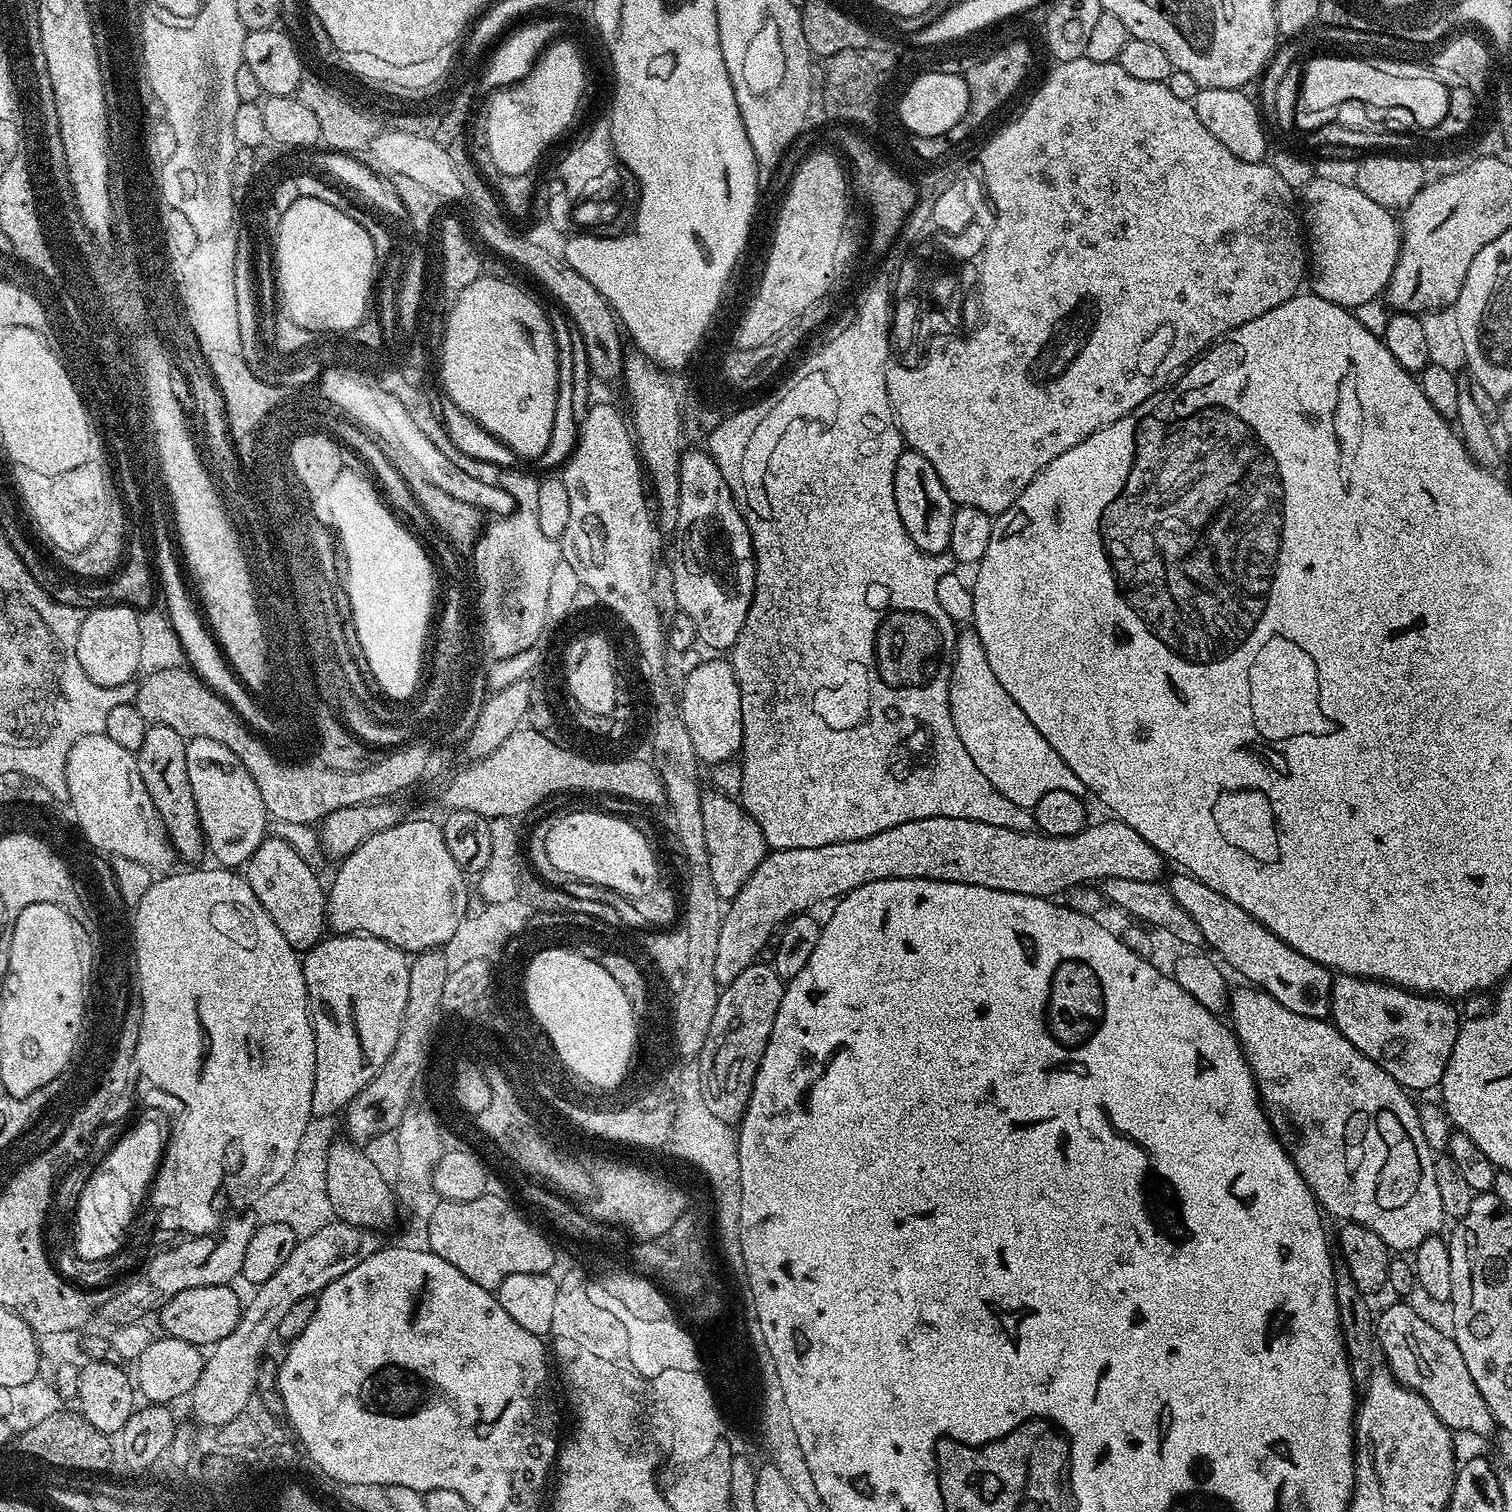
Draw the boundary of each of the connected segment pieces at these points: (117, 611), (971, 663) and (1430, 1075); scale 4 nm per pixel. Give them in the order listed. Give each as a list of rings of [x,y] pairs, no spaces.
[[[110,604],[91,609],[81,619],[76,657],[78,662],[82,662],[82,670],[86,670],[95,684],[101,684],[104,688],[118,688],[129,683],[139,673],[141,643],[137,609],[127,604]]]
[[[975,627],[961,631],[956,637],[956,657],[952,663],[950,682],[950,714],[962,746],[966,746],[974,766],[982,774],[992,776],[992,784],[1016,784],[1016,780],[1048,780],[1048,784],[1060,784],[1060,790],[1083,797],[1084,784],[1062,762],[1058,750],[1038,734],[1034,722],[1022,714],[1022,706],[1006,694],[1002,682],[994,675],[990,662],[986,662],[986,650],[982,650],[982,638],[978,638]]]
[[[1336,974],[1332,977],[1331,1023],[1336,1025],[1338,1031],[1355,1048],[1362,1050],[1366,1058],[1382,1066],[1382,1070],[1386,1070],[1390,1078],[1394,1078],[1405,1090],[1411,1090],[1413,1093],[1424,1092],[1427,1088],[1435,1089],[1444,1077],[1444,1071],[1450,1062],[1454,1042],[1460,1033],[1462,1016],[1459,1016],[1448,1004],[1451,1003],[1439,996],[1410,992],[1406,988],[1386,984],[1382,980],[1365,980],[1363,976],[1343,974]]]

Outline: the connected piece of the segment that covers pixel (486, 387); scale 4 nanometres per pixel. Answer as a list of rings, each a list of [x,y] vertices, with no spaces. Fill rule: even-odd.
[[[489,278],[486,282],[474,284],[470,282],[470,286],[463,291],[463,295],[456,304],[456,312],[448,324],[448,345],[446,345],[446,353],[444,357],[439,359],[442,366],[442,372],[439,376],[439,383],[444,383],[447,399],[452,400],[466,414],[470,414],[470,418],[474,418],[486,430],[490,430],[490,434],[494,434],[503,444],[510,446],[510,450],[516,452],[517,457],[524,456],[532,462],[539,461],[542,450],[546,450],[546,446],[550,442],[550,430],[554,430],[554,402],[558,402],[558,358],[556,357],[556,343],[554,342],[554,334],[552,327],[548,321],[548,312],[540,309],[540,304],[532,296],[527,296],[522,289],[516,285],[511,279],[504,284],[496,284]]]

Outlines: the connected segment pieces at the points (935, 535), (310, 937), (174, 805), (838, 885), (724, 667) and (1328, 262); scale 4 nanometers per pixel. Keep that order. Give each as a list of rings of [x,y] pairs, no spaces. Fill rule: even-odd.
[[[905,450],[898,458],[898,466],[894,466],[894,502],[898,502],[898,518],[902,518],[902,526],[906,526],[906,534],[914,538],[918,550],[929,556],[949,551],[954,505],[946,486],[942,486],[942,478],[938,478],[938,470],[922,454]]]
[[[275,834],[261,842],[246,865],[246,879],[250,890],[254,890],[254,898],[262,902],[262,910],[266,910],[282,938],[286,938],[286,942],[290,942],[290,946],[300,954],[319,944],[326,936],[326,888],[325,885],[320,885],[320,880],[310,865],[312,864],[290,842]]]
[[[154,724],[145,730],[142,746],[134,755],[138,774],[146,782],[146,794],[154,802],[154,810],[164,820],[175,855],[188,862],[196,862],[200,855],[205,855],[206,841],[198,818],[198,806],[194,802],[194,790],[190,790],[190,774],[186,774],[186,738],[165,724]]]
[[[935,816],[918,818],[914,822],[902,822],[890,830],[882,830],[882,834],[874,834],[861,840],[847,840],[830,846],[769,851],[758,870],[750,874],[746,886],[742,886],[740,893],[727,905],[722,922],[722,935],[718,937],[718,958],[714,958],[714,978],[720,986],[734,982],[734,978],[738,978],[742,970],[757,963],[759,956],[756,955],[767,946],[768,939],[770,944],[774,933],[785,922],[794,916],[807,913],[823,900],[835,901],[845,892],[853,892],[855,888],[868,884],[871,880],[945,880],[1045,898],[1059,897],[1056,896],[1059,892],[1064,892],[1083,880],[1103,882],[1110,878],[1130,878],[1134,882],[1159,881],[1164,872],[1164,864],[1166,865],[1165,857],[1130,826],[1115,818],[1107,819],[1101,824],[1089,823],[1076,836],[1045,836],[1006,830],[1002,826],[986,826],[986,822],[974,822],[966,818]]]
[[[727,659],[704,660],[689,670],[684,685],[678,688],[678,711],[686,726],[686,734],[690,734],[690,742],[694,742],[694,754],[701,765],[713,766],[741,755],[744,731],[740,683]]]
[[[1316,176],[1302,190],[1302,224],[1310,245],[1310,264],[1316,267],[1311,291],[1326,302],[1360,310],[1387,289],[1398,262],[1402,228],[1391,211],[1366,198],[1355,186]]]

